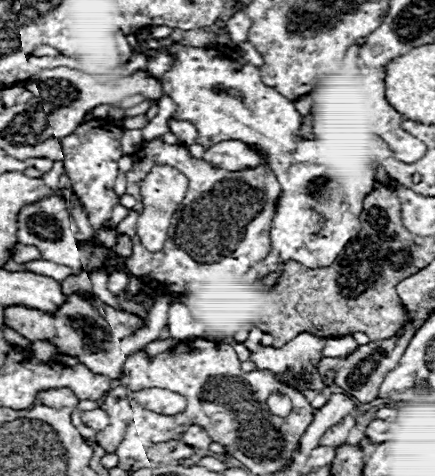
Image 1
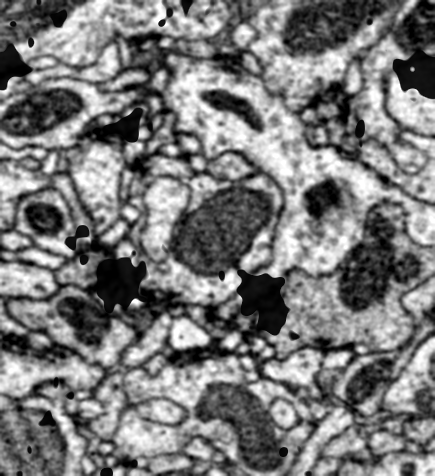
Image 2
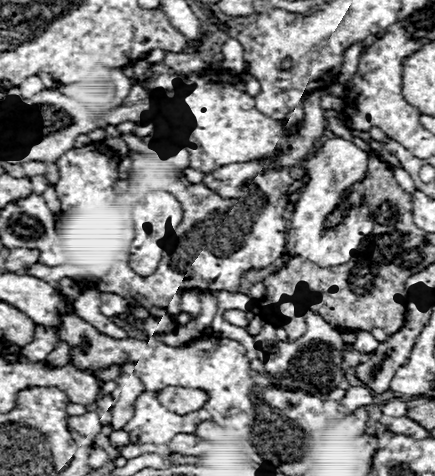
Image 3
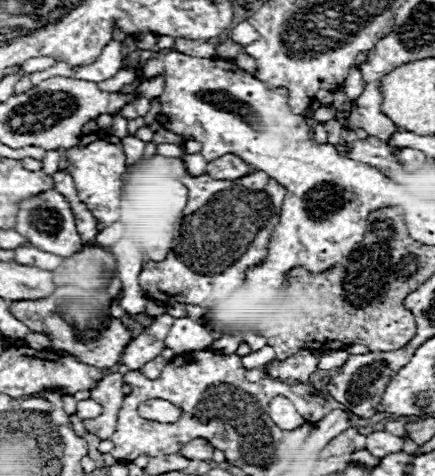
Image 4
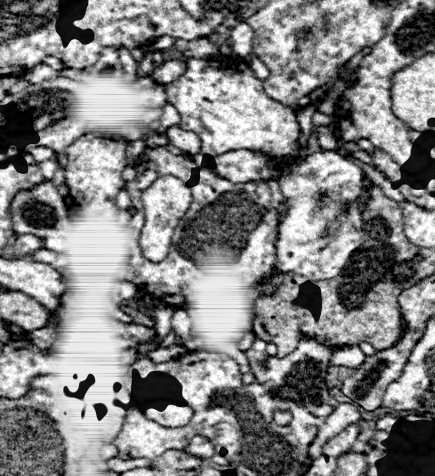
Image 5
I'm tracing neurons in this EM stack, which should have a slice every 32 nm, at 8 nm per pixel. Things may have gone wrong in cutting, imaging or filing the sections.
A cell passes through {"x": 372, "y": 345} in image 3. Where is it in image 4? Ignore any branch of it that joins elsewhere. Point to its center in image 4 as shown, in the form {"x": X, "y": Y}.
{"x": 333, "y": 360}

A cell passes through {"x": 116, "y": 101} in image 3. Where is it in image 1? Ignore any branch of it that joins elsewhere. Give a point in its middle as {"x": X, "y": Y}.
{"x": 123, "y": 46}

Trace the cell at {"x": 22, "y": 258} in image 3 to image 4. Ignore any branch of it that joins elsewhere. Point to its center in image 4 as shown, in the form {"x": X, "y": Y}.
{"x": 8, "y": 239}

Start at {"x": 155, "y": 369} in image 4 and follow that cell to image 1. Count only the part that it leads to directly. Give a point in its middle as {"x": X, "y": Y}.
{"x": 156, "y": 348}

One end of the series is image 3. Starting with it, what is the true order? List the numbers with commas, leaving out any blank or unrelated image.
3, 5, 1, 2, 4

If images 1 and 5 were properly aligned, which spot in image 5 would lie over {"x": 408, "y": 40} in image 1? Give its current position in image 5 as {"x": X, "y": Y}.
{"x": 411, "y": 51}

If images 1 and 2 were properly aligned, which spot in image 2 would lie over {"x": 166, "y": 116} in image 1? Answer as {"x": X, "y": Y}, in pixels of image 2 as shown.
{"x": 169, "y": 127}

